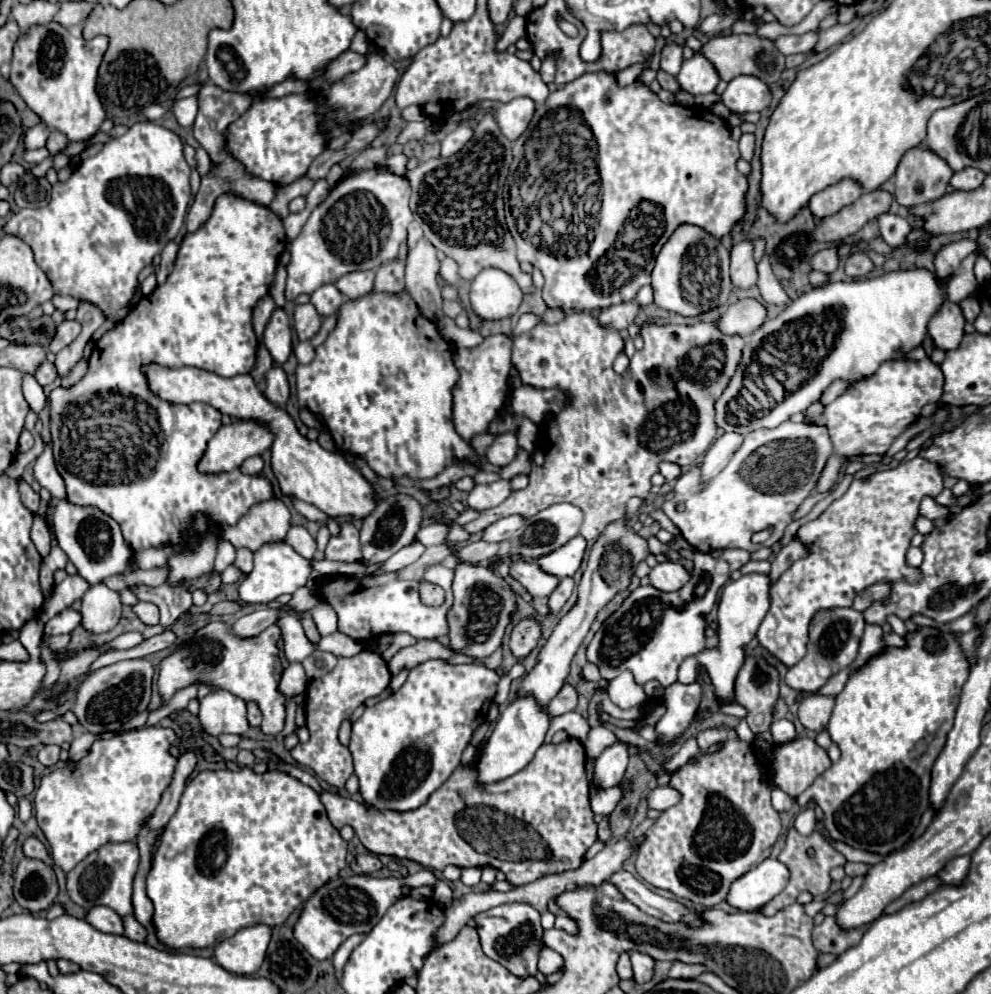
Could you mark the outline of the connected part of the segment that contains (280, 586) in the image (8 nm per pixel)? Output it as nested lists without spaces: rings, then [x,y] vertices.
[[[287,543],[263,545],[255,553],[253,571],[249,575],[245,575],[245,579],[239,583],[239,597],[247,605],[267,605],[271,601],[275,601],[279,595],[285,595],[285,593],[293,595],[299,587],[303,587],[307,583],[311,571],[313,571],[311,561],[307,561],[299,553],[295,553],[291,545],[287,545]]]

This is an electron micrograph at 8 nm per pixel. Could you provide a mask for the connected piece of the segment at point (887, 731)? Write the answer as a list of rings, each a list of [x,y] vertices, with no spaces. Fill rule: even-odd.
[[[921,627],[919,633],[909,635],[907,649],[889,647],[887,653],[883,653],[879,657],[873,657],[863,669],[851,673],[845,689],[837,695],[835,709],[833,709],[831,721],[827,725],[831,741],[841,751],[841,759],[837,763],[833,763],[825,773],[821,773],[809,789],[806,789],[805,792],[796,797],[797,804],[801,807],[806,807],[810,801],[817,803],[823,809],[823,823],[825,823],[825,829],[829,831],[829,835],[833,839],[837,839],[837,841],[843,841],[843,843],[855,847],[855,849],[863,849],[863,851],[877,853],[877,855],[889,855],[889,853],[901,849],[913,837],[913,833],[915,833],[915,829],[919,825],[919,819],[921,819],[923,811],[929,805],[929,771],[931,771],[931,765],[933,765],[935,757],[939,755],[939,751],[941,751],[941,747],[945,743],[945,737],[947,737],[947,733],[949,733],[949,729],[953,725],[955,705],[959,701],[959,693],[961,693],[961,687],[967,681],[967,677],[969,677],[969,665],[967,665],[965,653],[959,649],[957,637],[953,633],[939,633],[937,629],[929,629],[929,627]]]

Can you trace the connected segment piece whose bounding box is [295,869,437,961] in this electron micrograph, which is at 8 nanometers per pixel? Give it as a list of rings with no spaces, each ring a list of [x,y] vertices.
[[[421,869],[415,875],[409,875],[407,879],[375,879],[369,875],[353,875],[347,879],[333,879],[321,889],[317,889],[305,903],[305,909],[295,925],[295,939],[301,941],[301,945],[319,961],[331,959],[333,953],[339,949],[339,945],[349,939],[355,933],[371,933],[371,929],[383,919],[387,909],[401,897],[401,885],[413,885],[423,887],[429,885],[435,889],[437,879],[431,871]]]

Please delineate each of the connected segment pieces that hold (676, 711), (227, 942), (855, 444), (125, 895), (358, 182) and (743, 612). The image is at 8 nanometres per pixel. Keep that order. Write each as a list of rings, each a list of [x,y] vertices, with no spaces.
[[[697,679],[693,685],[673,683],[665,689],[663,701],[667,701],[667,713],[661,717],[659,725],[655,725],[661,743],[673,743],[687,731],[699,709],[701,693],[701,679]]]
[[[265,923],[251,925],[237,931],[233,937],[223,939],[215,947],[215,959],[229,973],[253,975],[265,959],[269,941],[271,941],[269,925]]]
[[[929,357],[921,361],[911,361],[911,359],[885,361],[871,379],[851,385],[843,395],[839,395],[833,403],[829,403],[823,411],[823,423],[829,429],[835,453],[839,457],[855,457],[855,455],[883,457],[891,447],[893,439],[899,437],[913,421],[919,419],[921,409],[927,403],[939,403],[941,395],[943,395],[943,373],[941,373],[941,367],[933,363]]]
[[[115,843],[103,845],[89,857],[85,857],[69,875],[67,875],[67,891],[71,899],[83,909],[91,909],[95,905],[105,905],[117,911],[121,917],[131,915],[131,893],[133,879],[139,869],[139,849],[135,843]]]
[[[367,169],[341,179],[327,199],[319,203],[309,215],[303,231],[297,239],[289,243],[289,263],[287,263],[287,301],[295,301],[301,293],[313,293],[325,283],[335,283],[353,271],[375,271],[383,263],[397,257],[401,243],[407,239],[407,225],[413,221],[409,209],[409,185],[405,177],[399,177],[387,169]]]
[[[749,573],[749,575],[743,575],[741,579],[725,585],[721,601],[719,601],[719,609],[717,609],[719,643],[717,643],[717,647],[705,649],[699,655],[687,657],[687,661],[681,663],[681,667],[679,667],[679,681],[681,683],[691,683],[693,681],[693,669],[697,663],[701,663],[707,667],[707,673],[715,685],[715,695],[721,697],[725,703],[729,703],[733,699],[731,689],[733,689],[735,673],[743,665],[743,655],[745,655],[743,647],[755,637],[757,627],[761,625],[761,621],[765,619],[765,615],[771,607],[769,589],[771,589],[771,577],[761,575],[761,573]]]

